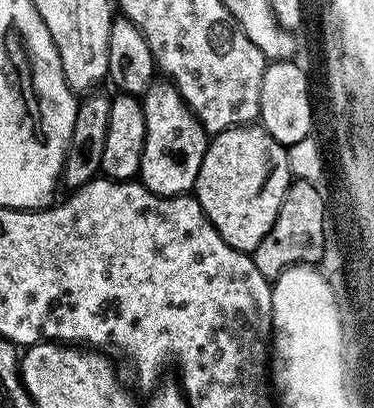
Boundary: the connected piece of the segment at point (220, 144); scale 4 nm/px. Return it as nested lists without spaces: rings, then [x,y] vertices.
[[[260,124],[236,126],[210,137],[203,164],[199,164],[195,197],[231,248],[251,252],[271,232],[290,181],[286,146],[276,142]]]

